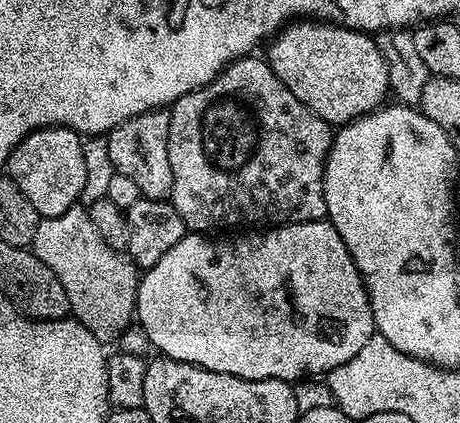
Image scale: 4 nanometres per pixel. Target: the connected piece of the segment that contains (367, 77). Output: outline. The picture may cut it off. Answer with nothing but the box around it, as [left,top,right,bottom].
[266,21,389,125]

